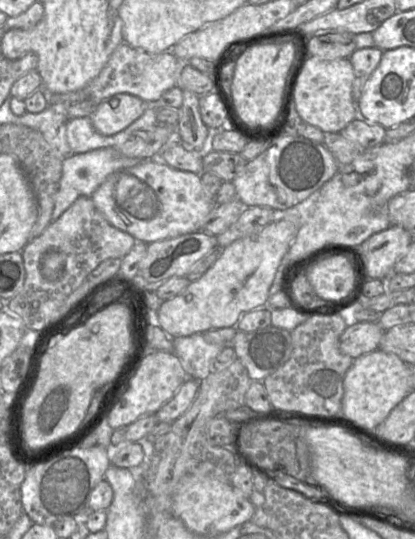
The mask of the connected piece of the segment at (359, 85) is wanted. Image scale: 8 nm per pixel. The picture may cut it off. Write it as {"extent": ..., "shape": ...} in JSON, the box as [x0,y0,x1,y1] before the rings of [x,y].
{"extent":[349,47,383,104],"shape":[[[378,47],[356,49],[349,57],[354,70],[353,98],[358,104],[364,86],[380,63],[383,51]]]}

